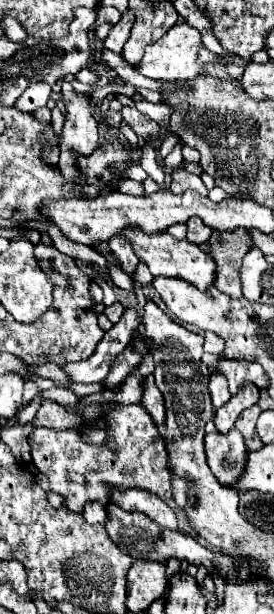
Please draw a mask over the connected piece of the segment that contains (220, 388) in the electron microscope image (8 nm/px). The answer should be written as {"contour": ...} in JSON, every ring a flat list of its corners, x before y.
{"contour":[[212,375,210,377,210,385,208,385,208,389,210,389,210,397,212,397,212,405,214,405,214,409,218,409,218,407,222,407,222,405,226,405,228,401,230,401,230,393,228,393,228,383,226,383,226,377,222,377,222,375]]}

